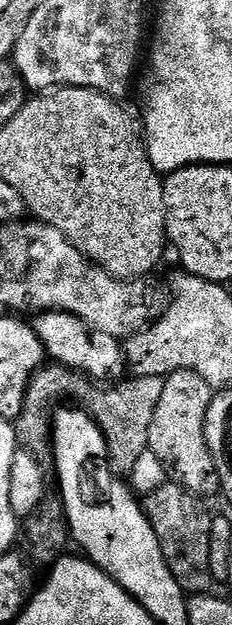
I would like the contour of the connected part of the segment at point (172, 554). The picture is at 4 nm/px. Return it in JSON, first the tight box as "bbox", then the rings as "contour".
{"bbox":[144,483,215,595],"contour":[[[173,483],[161,485],[144,497],[146,518],[150,520],[160,539],[172,575],[176,575],[176,583],[180,583],[180,587],[190,595],[209,594],[210,585],[215,584],[208,561],[212,513],[206,510],[206,505],[207,502],[198,494],[189,493],[184,486]]]}

